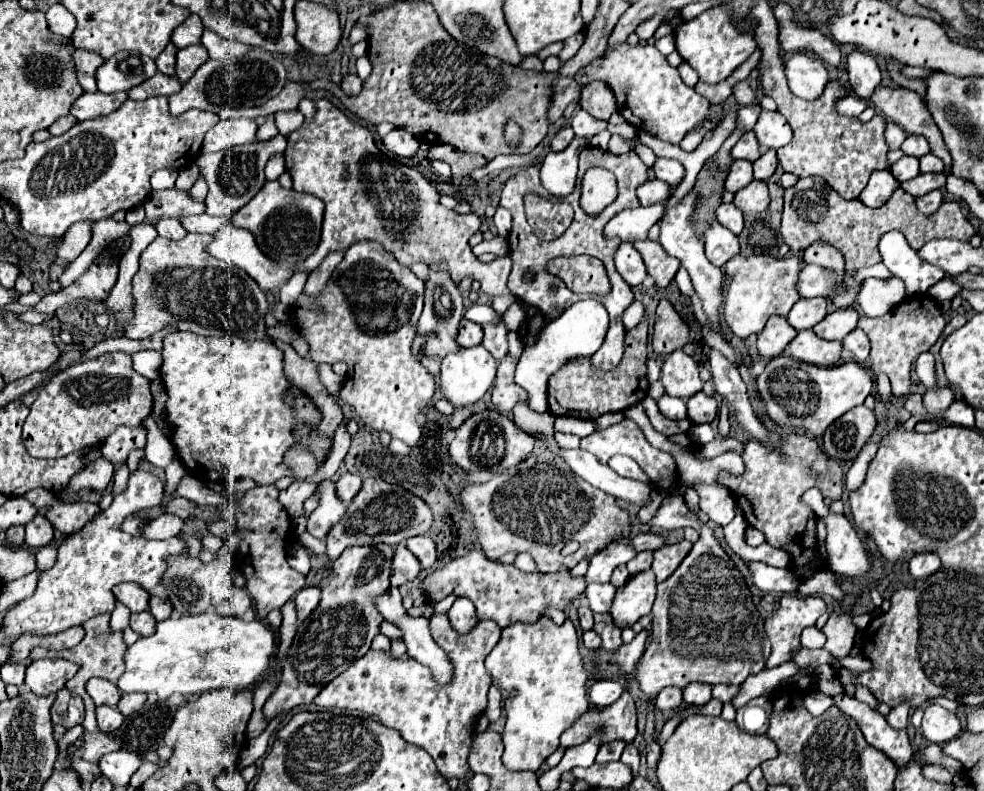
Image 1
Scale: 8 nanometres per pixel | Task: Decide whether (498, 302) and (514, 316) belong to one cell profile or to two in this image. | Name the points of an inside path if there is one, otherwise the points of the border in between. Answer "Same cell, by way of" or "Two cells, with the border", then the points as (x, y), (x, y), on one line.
Two cells, with the border (503, 316), (505, 315), (506, 310), (508, 310), (508, 308), (514, 303), (516, 298)

